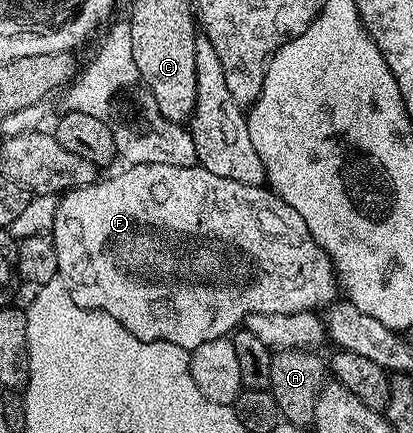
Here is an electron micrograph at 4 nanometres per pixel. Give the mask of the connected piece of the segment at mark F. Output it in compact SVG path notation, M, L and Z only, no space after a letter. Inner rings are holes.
M158 163L128 164L124 169L124 173L119 173L108 181L99 179L94 185L70 189L58 198L56 218L53 219L49 236L57 247L59 277L67 282L70 289L69 296L82 309L96 309L99 313L116 313L122 318L121 324L134 337L139 337L142 341L173 343L177 347L190 351L201 347L201 343L209 343L209 339L221 339L234 333L251 313L293 315L323 311L340 296L341 289L331 282L331 270L327 258L324 257L319 245L312 240L309 230L304 228L304 220L301 219L299 211L289 207L289 203L282 201L276 193L271 192L270 188L262 184L250 185L221 178L203 169L200 164L189 167L165 166Z

